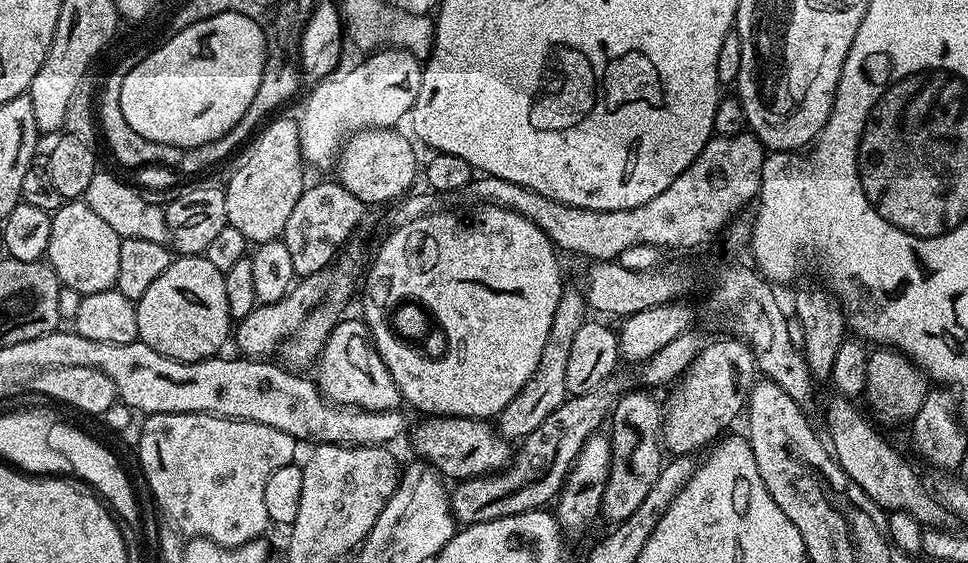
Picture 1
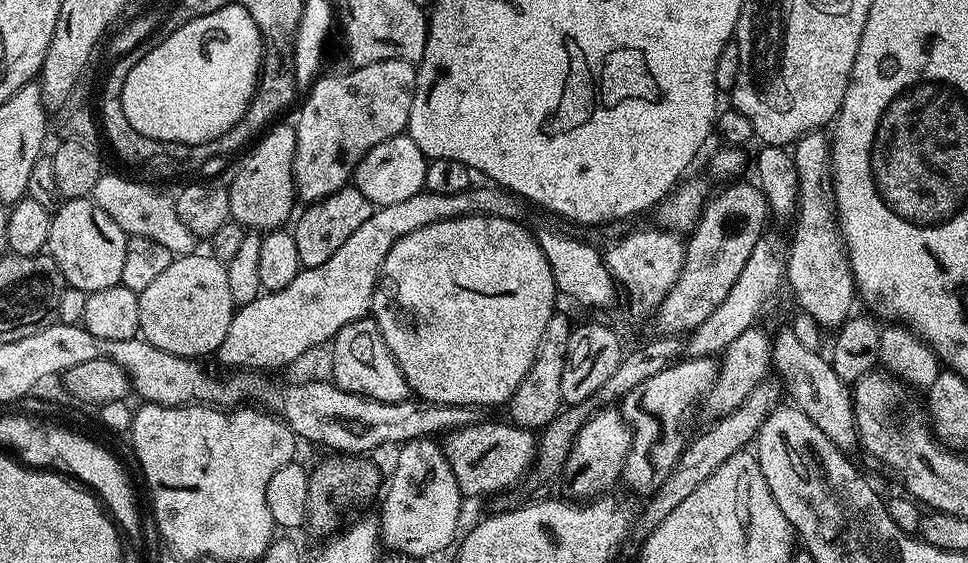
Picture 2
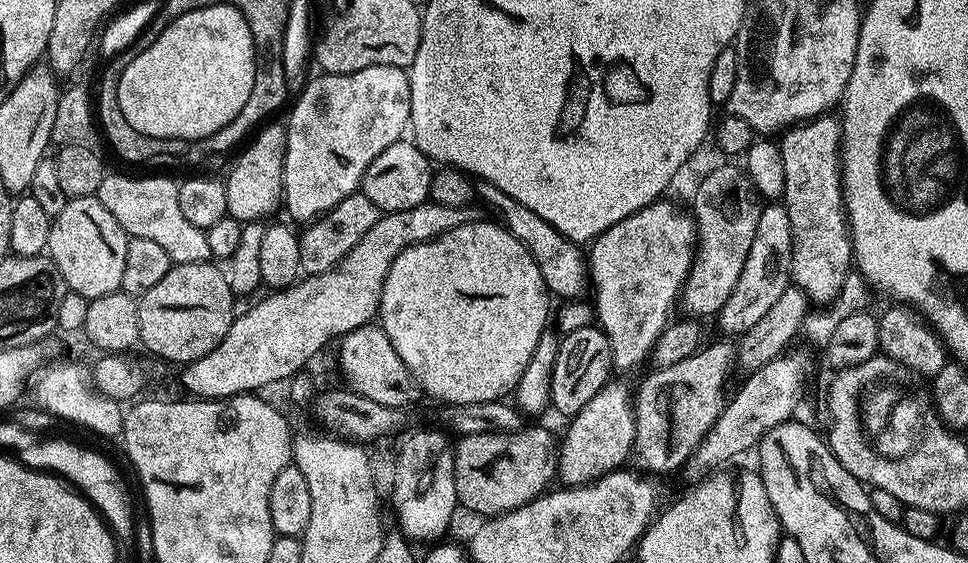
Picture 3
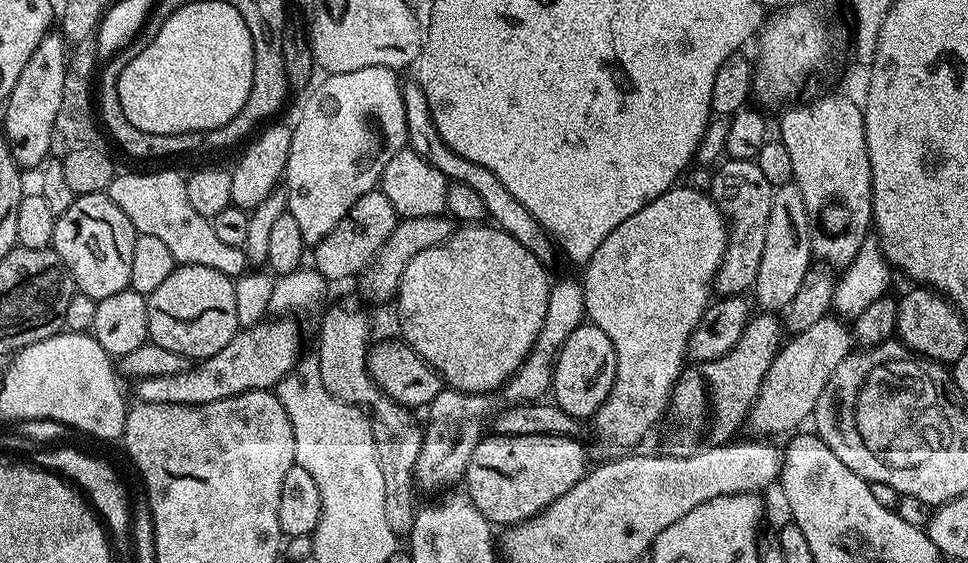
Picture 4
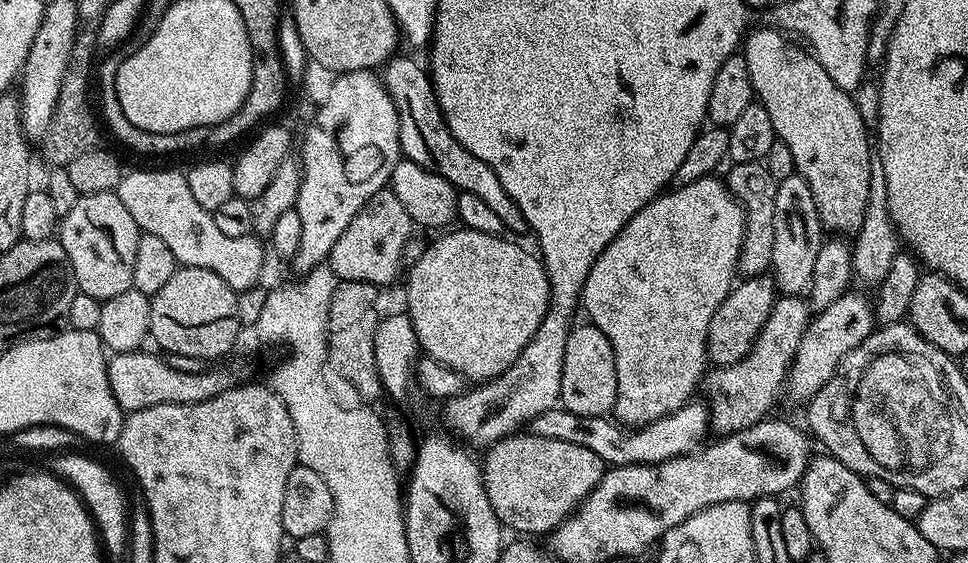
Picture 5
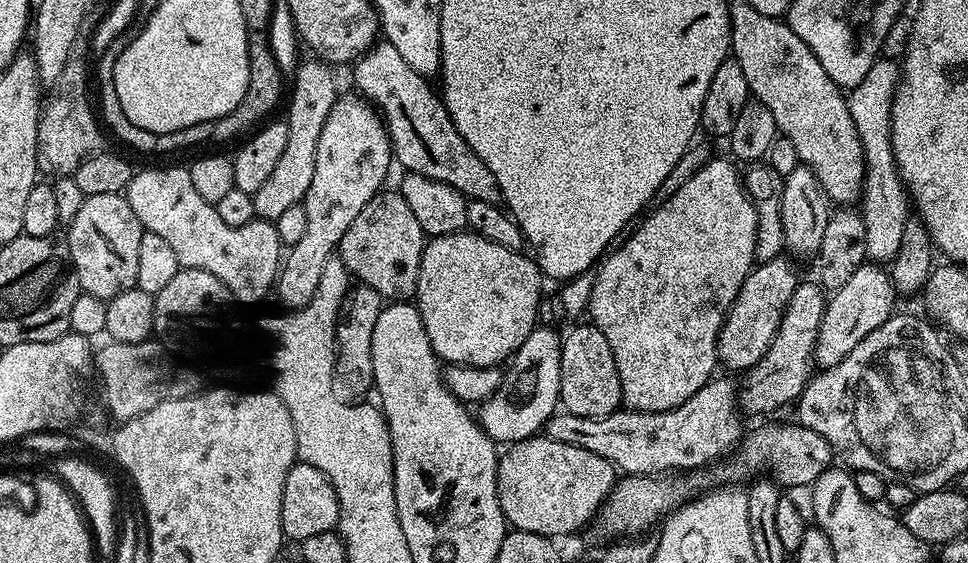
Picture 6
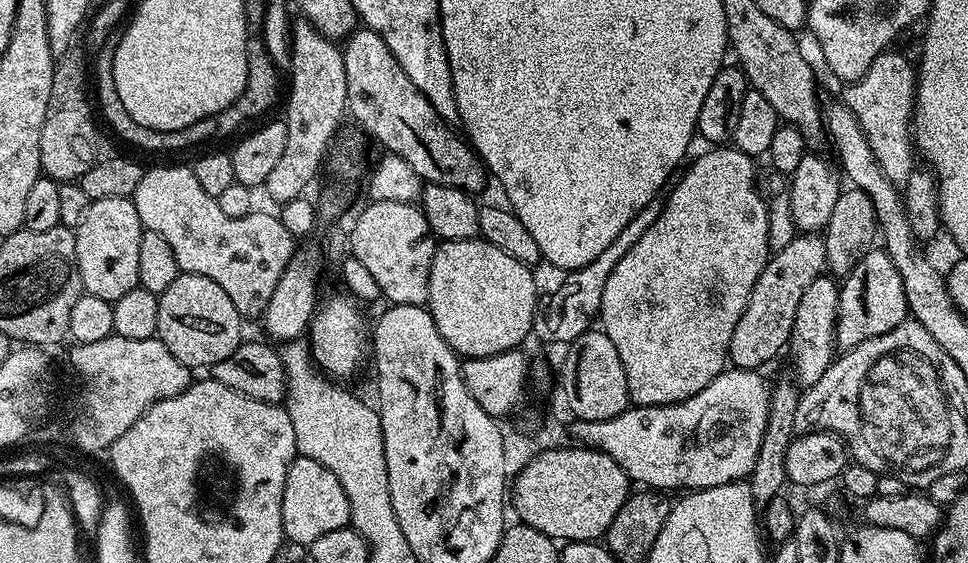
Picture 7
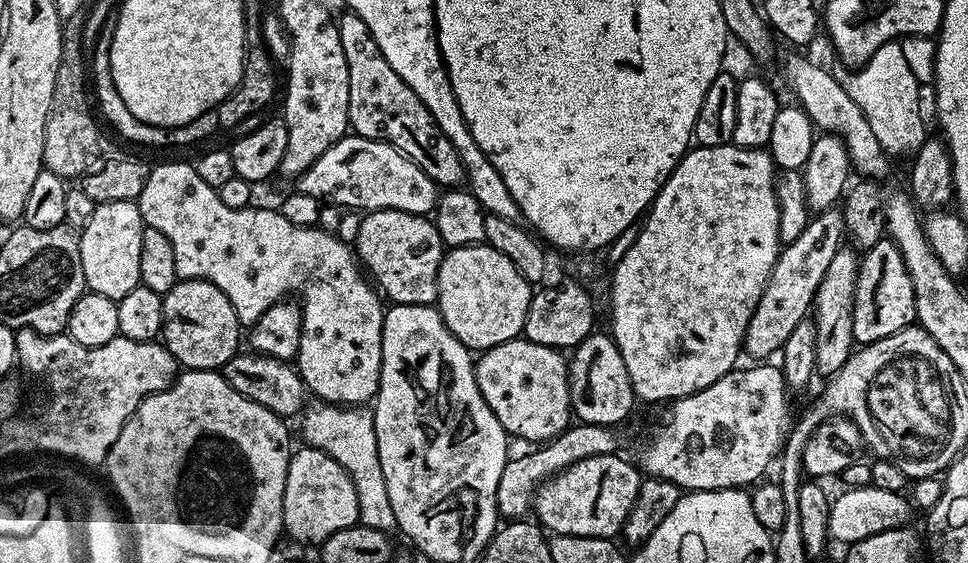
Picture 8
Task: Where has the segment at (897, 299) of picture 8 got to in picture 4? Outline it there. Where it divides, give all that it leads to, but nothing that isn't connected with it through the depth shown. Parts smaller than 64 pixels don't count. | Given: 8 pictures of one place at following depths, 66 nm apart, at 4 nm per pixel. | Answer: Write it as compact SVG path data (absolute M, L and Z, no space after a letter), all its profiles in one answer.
M829 314L823 316L810 330L802 330L791 337L792 341L785 343L777 352L762 386L758 390L758 398L752 404L748 411L746 428L752 432L751 435L756 438L776 438L779 432L788 432L792 434L797 431L796 428L803 420L807 421L815 410L818 403L818 396L822 394L826 382L830 381L831 375L837 369L838 364L847 358L848 354L853 351L854 337L850 331L849 325L843 319Z

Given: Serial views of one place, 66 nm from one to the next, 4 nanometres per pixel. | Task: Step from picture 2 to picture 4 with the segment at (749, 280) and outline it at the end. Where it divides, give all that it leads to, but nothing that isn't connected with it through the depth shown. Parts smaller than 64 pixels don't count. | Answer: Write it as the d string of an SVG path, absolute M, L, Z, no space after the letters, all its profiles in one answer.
M793 183L777 187L772 194L770 223L766 226L766 246L762 249L762 262L754 285L756 300L763 311L773 314L787 309L788 303L798 294L809 268L814 263L812 229L808 223L802 194Z

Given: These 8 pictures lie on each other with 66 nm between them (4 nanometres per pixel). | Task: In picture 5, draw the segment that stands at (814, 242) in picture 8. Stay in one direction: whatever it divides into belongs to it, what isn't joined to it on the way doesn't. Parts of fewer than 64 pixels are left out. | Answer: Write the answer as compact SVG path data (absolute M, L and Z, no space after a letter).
M765 274L741 279L733 287L731 294L722 302L722 306L718 306L714 318L710 318L709 361L713 365L723 366L746 358L746 354L754 346L766 318L770 318L770 310L776 299L778 299L778 289L771 275Z

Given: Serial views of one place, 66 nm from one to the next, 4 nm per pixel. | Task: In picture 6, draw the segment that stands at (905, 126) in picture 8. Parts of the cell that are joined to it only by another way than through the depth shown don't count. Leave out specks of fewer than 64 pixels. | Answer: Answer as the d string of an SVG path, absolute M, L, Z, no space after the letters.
M878 58L846 98L863 146L864 185L861 188L860 213L866 226L866 258L879 264L891 263L897 256L902 230L910 218L910 202L900 180L892 146L892 106L900 74L897 61Z

